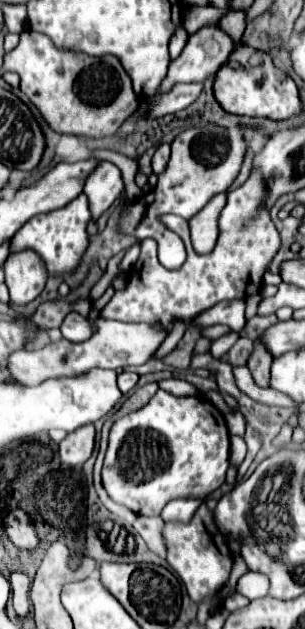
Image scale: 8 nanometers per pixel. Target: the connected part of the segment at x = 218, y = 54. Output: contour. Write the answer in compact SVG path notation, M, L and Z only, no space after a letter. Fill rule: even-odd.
M205 24L195 34L189 34L181 56L171 62L159 92L167 92L177 82L201 82L213 78L213 72L225 64L231 52L231 36L221 30L219 24Z

